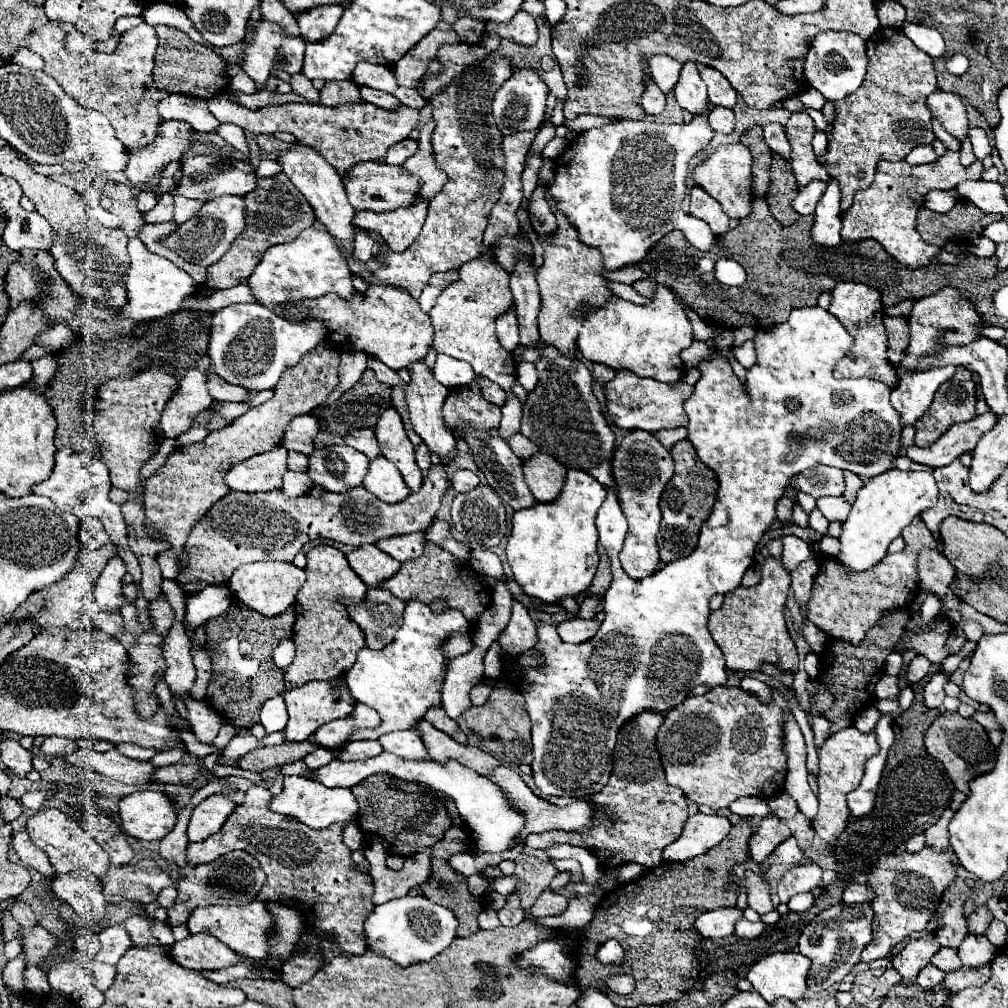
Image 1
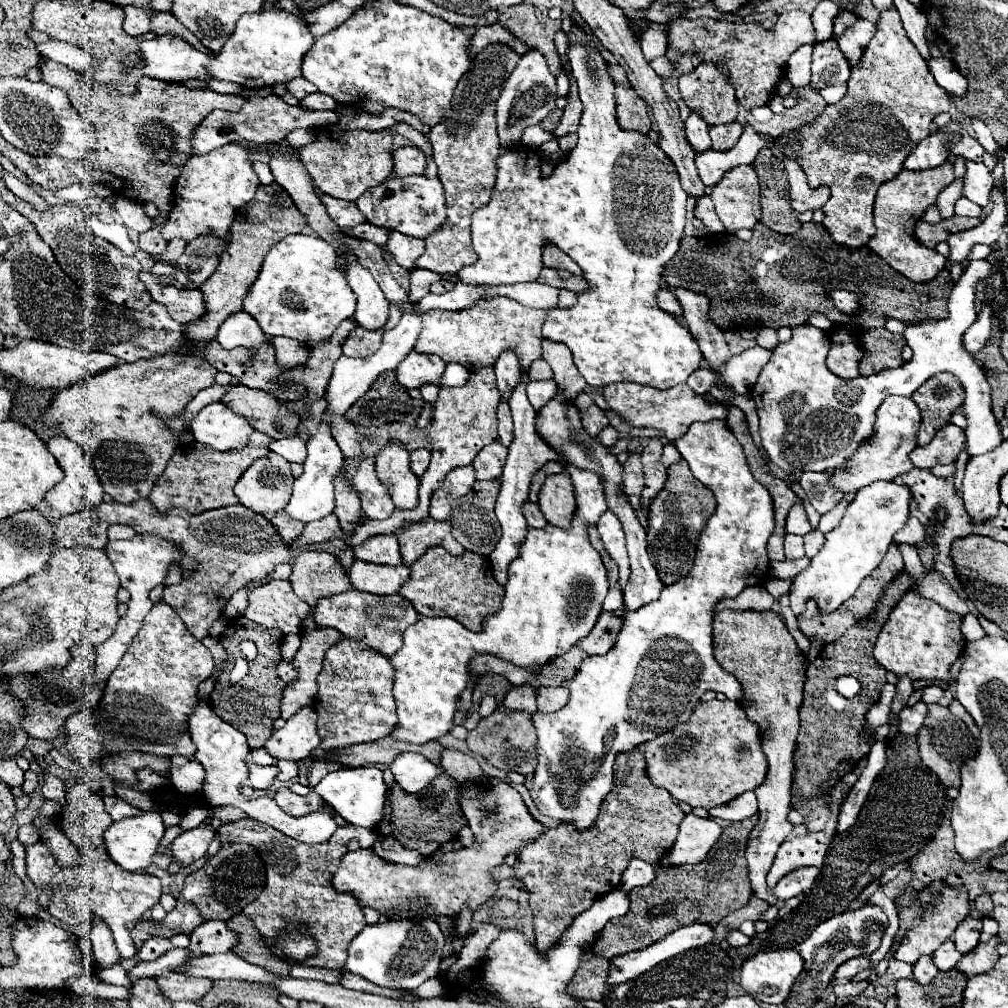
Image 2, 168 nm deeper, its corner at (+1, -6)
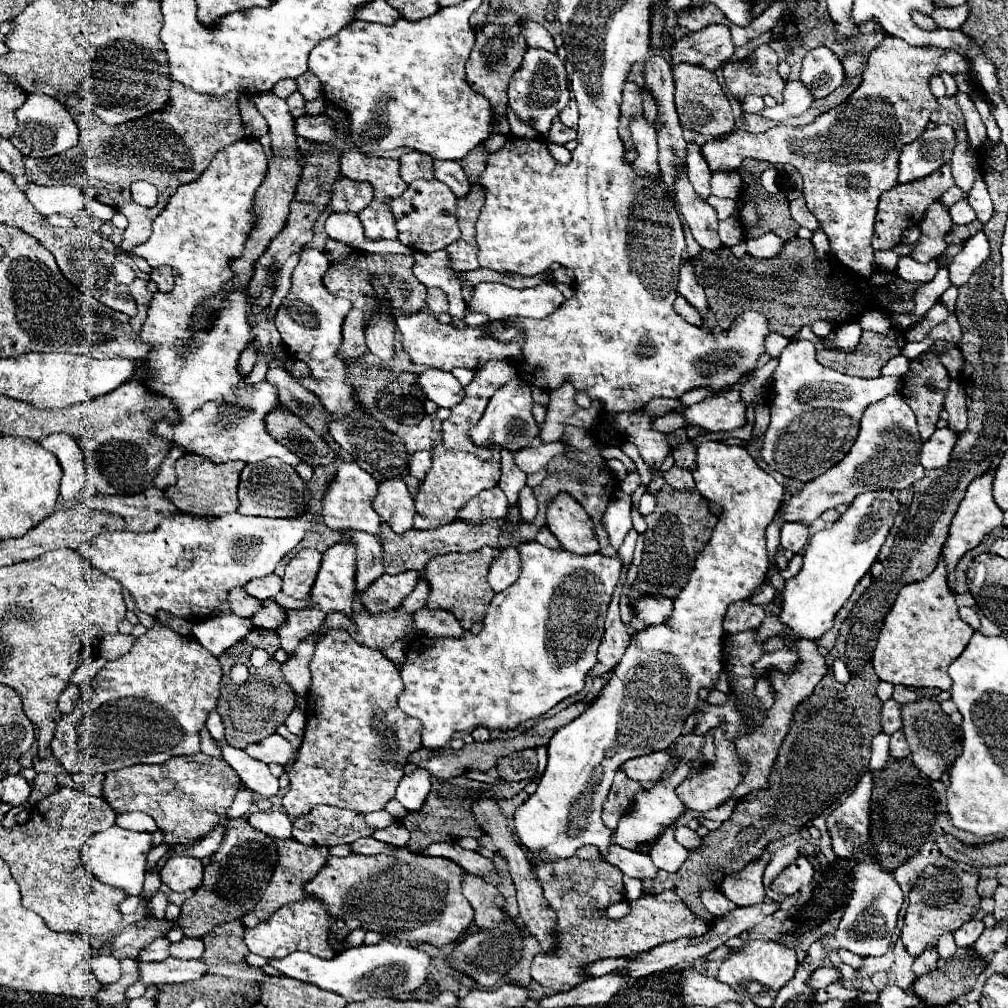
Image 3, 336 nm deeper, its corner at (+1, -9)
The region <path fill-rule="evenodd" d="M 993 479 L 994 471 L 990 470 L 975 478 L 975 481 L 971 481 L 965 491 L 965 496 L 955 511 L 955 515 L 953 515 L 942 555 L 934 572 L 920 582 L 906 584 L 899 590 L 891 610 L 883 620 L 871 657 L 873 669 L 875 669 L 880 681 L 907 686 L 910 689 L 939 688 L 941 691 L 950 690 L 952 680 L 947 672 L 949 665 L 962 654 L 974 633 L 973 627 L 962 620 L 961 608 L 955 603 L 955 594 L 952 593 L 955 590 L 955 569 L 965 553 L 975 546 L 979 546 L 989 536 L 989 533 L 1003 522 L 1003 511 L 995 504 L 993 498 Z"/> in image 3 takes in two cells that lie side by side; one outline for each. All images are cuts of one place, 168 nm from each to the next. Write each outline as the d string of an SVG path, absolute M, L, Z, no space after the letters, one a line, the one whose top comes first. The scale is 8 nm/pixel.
M990 470L982 474L982 476L975 478L975 481L971 481L971 484L965 491L965 496L955 511L955 515L953 515L941 555L947 569L946 583L948 590L955 590L955 569L963 555L975 548L975 546L979 546L989 536L989 533L998 528L1003 522L1003 511L995 504L993 498L993 479L994 471Z
M942 556L937 567L931 575L920 582L906 584L899 590L891 610L885 616L871 663L880 681L893 685L907 686L907 688L939 688L941 691L949 691L952 680L947 670L949 665L965 650L965 646L973 636L973 627L962 620L961 608L955 603L955 594L948 590L946 583L947 569Z

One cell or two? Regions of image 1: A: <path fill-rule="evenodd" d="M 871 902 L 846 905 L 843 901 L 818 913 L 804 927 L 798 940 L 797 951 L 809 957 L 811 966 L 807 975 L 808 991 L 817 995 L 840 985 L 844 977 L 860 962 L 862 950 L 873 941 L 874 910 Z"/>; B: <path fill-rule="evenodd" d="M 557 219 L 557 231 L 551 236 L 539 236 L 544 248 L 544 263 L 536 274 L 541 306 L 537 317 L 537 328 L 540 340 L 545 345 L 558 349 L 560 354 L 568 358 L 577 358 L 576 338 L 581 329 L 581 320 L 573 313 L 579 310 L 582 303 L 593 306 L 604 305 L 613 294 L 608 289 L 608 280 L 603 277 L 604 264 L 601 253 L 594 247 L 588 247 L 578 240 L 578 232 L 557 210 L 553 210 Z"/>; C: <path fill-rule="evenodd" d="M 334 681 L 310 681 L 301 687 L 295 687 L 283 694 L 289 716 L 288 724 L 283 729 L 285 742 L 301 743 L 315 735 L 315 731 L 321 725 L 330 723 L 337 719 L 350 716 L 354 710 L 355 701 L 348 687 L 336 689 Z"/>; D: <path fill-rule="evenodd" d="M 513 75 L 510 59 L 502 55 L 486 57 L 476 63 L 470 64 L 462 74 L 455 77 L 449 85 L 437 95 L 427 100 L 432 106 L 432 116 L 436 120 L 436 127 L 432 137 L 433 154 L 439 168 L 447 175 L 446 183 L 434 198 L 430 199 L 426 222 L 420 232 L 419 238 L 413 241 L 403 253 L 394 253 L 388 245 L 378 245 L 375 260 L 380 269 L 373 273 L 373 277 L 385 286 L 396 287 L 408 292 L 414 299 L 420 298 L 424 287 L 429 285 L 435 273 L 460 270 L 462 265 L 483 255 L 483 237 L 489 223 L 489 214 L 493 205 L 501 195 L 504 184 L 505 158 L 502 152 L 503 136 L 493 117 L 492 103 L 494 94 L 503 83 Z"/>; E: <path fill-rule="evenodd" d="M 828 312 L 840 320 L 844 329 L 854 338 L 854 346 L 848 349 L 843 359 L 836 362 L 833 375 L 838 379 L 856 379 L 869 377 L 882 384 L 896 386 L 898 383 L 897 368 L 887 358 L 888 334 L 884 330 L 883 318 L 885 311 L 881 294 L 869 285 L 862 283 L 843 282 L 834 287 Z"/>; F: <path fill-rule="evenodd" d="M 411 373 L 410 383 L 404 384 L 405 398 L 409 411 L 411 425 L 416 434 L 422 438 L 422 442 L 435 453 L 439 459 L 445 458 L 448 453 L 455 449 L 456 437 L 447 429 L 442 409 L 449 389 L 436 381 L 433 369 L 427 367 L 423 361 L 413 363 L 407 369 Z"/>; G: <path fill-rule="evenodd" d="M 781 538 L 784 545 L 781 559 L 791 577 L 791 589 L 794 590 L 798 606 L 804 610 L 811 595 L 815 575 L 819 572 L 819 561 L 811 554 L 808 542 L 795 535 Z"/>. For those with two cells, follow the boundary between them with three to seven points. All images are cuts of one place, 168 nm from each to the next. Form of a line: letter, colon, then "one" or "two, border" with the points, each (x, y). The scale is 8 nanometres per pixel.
A: one
B: one
C: one
D: one
E: one
F: one
G: two, border (811, 556), (800, 563), (789, 572)

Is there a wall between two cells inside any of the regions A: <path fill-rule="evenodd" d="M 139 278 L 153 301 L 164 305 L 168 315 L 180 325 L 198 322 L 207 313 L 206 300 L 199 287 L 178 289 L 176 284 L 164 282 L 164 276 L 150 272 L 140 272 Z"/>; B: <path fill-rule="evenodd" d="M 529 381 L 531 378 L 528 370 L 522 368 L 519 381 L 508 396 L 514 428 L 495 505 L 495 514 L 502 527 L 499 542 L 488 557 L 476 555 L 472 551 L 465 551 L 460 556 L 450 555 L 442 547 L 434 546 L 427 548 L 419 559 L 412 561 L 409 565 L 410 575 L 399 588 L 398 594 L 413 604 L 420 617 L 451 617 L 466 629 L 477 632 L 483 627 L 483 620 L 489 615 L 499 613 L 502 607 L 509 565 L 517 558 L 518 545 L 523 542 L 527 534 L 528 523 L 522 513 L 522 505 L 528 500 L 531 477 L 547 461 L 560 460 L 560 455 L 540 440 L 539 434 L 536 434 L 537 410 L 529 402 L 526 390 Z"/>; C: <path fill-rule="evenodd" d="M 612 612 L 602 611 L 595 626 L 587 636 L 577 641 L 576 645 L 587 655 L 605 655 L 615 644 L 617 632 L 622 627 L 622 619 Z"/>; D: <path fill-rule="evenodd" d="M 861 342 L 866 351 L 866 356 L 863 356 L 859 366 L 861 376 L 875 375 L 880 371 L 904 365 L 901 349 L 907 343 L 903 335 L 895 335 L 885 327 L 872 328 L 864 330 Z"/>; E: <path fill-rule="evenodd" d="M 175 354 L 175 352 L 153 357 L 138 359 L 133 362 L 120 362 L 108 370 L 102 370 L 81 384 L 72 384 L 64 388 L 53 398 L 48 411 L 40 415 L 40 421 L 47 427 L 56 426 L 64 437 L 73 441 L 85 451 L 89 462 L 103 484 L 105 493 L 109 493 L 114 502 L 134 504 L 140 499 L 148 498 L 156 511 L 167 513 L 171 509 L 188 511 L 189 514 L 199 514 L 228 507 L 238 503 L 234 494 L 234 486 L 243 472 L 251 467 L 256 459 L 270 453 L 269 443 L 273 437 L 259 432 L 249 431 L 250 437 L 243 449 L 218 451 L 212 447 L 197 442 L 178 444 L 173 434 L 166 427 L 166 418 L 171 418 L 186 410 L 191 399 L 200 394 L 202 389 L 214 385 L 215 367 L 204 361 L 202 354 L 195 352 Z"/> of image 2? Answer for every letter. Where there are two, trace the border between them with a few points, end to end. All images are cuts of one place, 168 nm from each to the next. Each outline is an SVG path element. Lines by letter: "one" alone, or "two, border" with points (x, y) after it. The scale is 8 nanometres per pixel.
A: one
B: two, border (488, 557), (493, 576), (503, 586)
C: one
D: one
E: two, border (178, 444), (155, 479), (148, 497)

